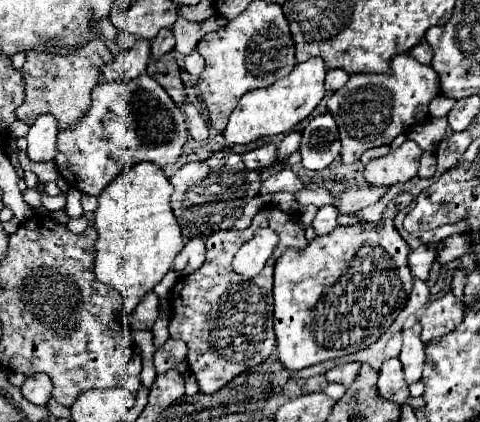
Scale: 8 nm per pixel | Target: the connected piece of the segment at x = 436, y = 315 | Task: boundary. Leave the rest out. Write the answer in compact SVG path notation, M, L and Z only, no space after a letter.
M448 290L440 298L432 300L420 314L422 342L430 342L442 334L448 334L464 318L464 304Z

